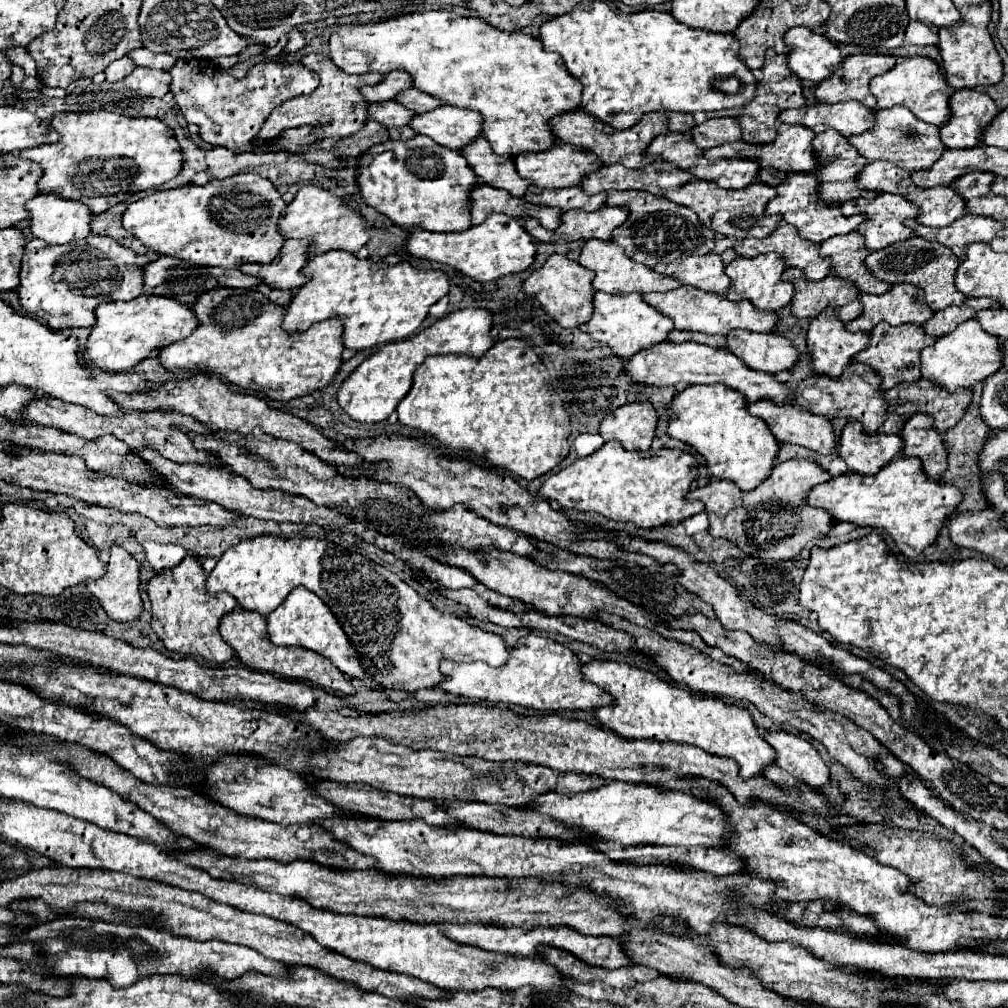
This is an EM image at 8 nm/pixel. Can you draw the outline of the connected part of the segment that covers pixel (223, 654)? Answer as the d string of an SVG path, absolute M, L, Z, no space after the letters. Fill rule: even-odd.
M187 555L177 567L155 575L147 583L147 593L153 603L151 627L169 651L175 651L181 655L199 655L209 663L225 663L233 659L235 653L221 639L219 621L229 611L237 609L237 601L229 593L207 595L205 579L207 577L201 569L201 563L193 555Z

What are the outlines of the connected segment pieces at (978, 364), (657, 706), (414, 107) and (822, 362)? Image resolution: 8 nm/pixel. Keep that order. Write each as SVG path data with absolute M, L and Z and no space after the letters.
M977 319L963 321L949 335L939 337L933 345L921 351L921 377L929 379L941 389L955 391L957 387L971 387L977 381L983 381L1001 367L1001 343L997 337L985 333Z
M595 659L583 665L583 675L587 681L613 695L615 705L595 709L595 717L601 721L601 725L625 739L679 741L695 745L707 753L725 755L737 761L741 777L761 775L763 769L775 759L775 751L759 735L753 717L745 707L727 705L717 697L669 685L651 671L643 671L627 663Z
M413 87L401 91L393 101L401 103L403 107L407 107L407 109L411 109L411 111L415 111L415 113L425 113L425 111L435 109L437 105L443 103L441 99L435 99L435 97L431 97L431 95L423 93L423 91L419 91L419 89L413 89Z
M829 305L825 307L817 317L811 319L809 329L807 329L807 349L811 357L811 367L817 375L829 375L829 377L839 377L843 369L851 363L851 357L867 347L867 333L849 333L843 323L837 319L835 307Z

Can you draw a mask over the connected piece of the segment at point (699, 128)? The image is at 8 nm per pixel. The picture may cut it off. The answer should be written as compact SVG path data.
M733 117L707 119L691 129L691 141L701 149L723 145L727 141L739 141L739 139L741 139L741 129Z

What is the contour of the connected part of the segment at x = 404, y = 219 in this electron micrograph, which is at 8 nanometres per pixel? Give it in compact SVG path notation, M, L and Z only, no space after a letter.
M415 135L407 141L389 141L389 149L383 145L375 145L369 151L361 153L357 159L357 187L361 191L361 197L367 205L377 209L379 213L387 215L395 225L399 227L419 227L427 231L465 231L471 225L471 201L469 201L469 189L479 183L479 177L471 171L465 159L461 159L459 151L445 149L437 145L435 141L429 141L429 137Z

